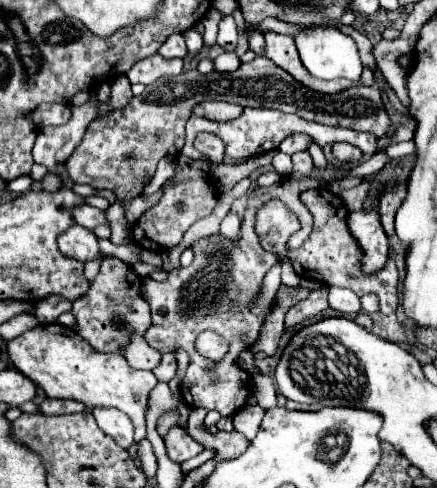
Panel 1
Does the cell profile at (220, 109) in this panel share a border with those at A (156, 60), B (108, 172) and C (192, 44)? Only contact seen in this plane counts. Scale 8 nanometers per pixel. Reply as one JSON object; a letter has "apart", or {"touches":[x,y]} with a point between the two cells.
{"A":"apart","B":{"touches":[217,100]},"C":"apart"}

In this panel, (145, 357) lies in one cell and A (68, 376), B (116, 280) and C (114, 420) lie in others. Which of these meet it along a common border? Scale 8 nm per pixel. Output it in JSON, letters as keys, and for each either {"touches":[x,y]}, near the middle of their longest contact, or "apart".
{"A":{"touches":[130,365]},"B":{"touches":[128,339]},"C":"apart"}

